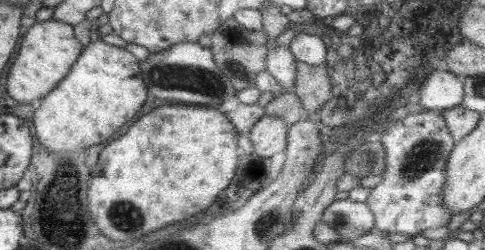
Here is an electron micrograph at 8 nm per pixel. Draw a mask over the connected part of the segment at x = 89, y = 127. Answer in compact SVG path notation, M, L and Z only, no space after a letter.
M94 39L85 47L71 74L35 107L35 132L42 148L54 153L86 150L108 140L149 97L139 61L122 47Z

